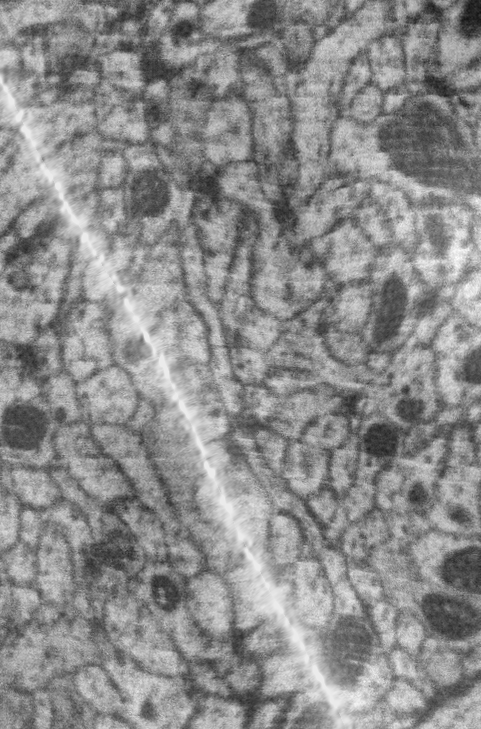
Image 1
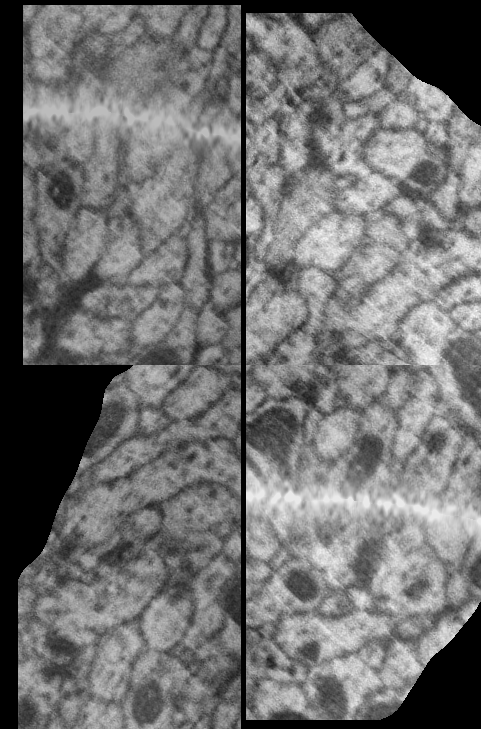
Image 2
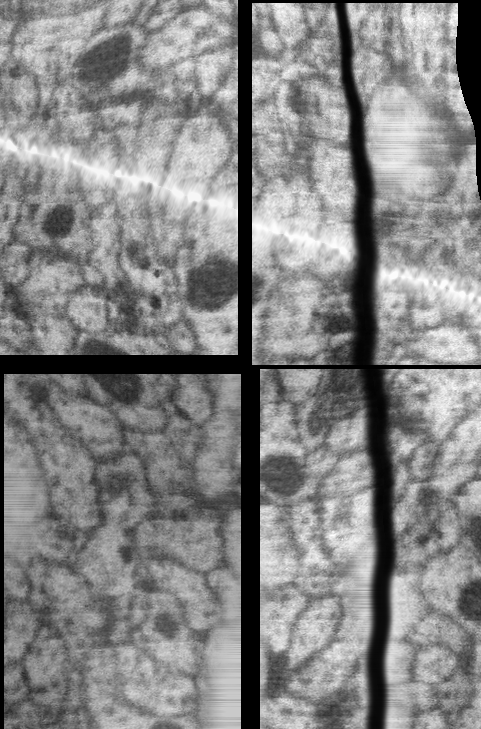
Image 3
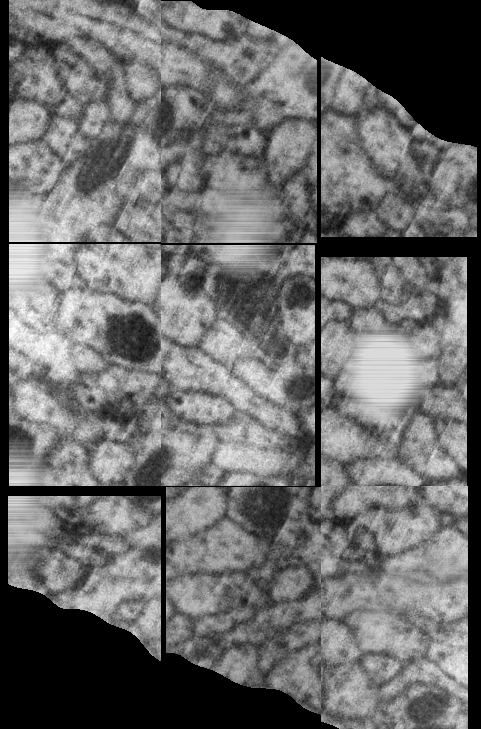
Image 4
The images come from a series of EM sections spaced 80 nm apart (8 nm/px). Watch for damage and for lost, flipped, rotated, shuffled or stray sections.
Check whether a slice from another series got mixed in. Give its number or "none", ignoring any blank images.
none

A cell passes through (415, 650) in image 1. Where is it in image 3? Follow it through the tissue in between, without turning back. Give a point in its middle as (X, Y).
(434, 665)

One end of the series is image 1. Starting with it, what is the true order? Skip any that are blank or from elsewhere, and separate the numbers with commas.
1, 2, 3, 4

